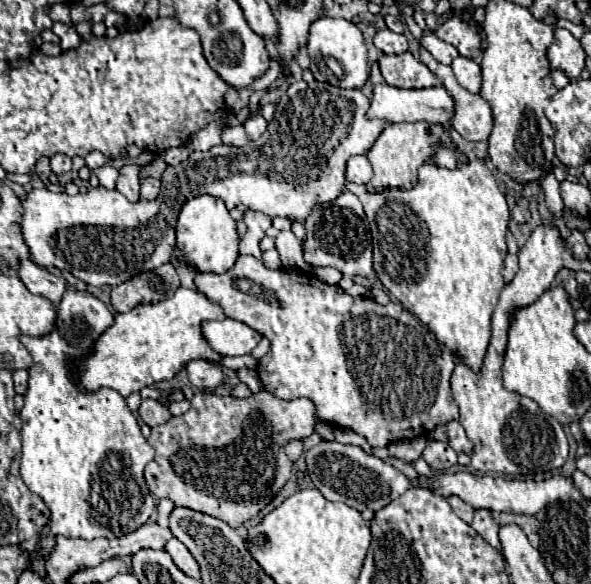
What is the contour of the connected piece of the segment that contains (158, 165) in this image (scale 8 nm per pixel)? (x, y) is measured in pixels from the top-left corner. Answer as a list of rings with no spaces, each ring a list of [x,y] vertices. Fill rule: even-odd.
[[[155,157],[155,159],[153,159],[153,163],[151,163],[151,165],[147,165],[147,167],[141,171],[141,177],[143,177],[143,175],[155,175],[155,177],[159,179],[159,177],[163,175],[165,167],[167,167],[167,163],[165,163],[161,157]]]

